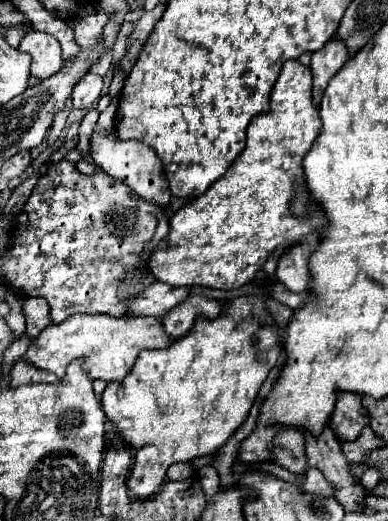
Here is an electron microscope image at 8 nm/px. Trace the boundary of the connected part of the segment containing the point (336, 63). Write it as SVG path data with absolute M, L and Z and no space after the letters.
M330 40L330 42L326 42L324 48L320 48L318 52L312 54L312 64L310 64L312 98L314 98L316 106L320 104L328 82L346 64L346 60L348 60L348 52L346 52L346 46L340 44L340 40Z

